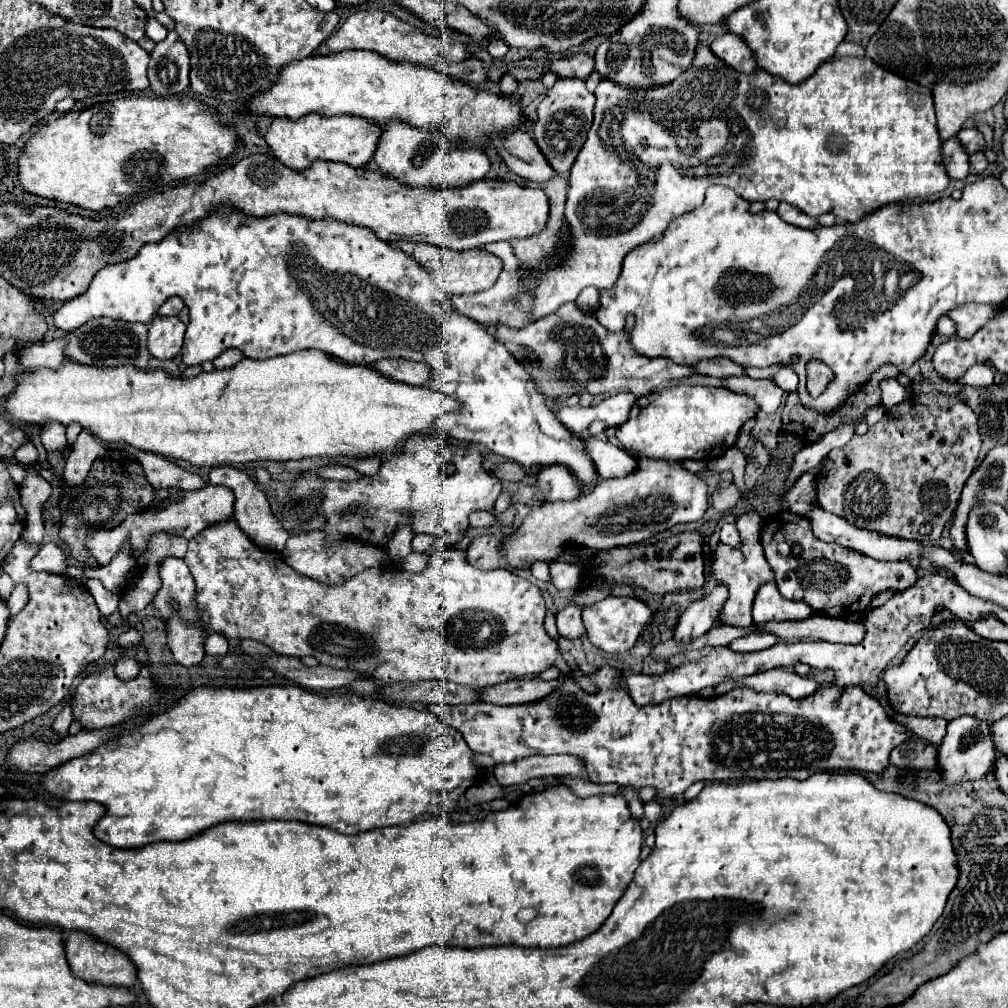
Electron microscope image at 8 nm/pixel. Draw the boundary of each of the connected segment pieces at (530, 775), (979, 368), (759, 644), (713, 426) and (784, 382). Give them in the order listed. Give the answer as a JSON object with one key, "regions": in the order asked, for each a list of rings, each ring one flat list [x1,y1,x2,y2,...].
{"regions":[[[532,756,522,758,510,764,496,764,494,778,500,786,520,786,534,778,548,778,548,776,584,776,586,778,586,762,572,756]],[[974,364,972,368,968,368,968,372,960,378,962,384,970,384,970,386,988,386,990,382,994,382,994,368,988,364]],[[750,634,750,636,744,636,744,638,732,640,728,644,728,648,738,652,738,654,750,654,750,652,758,652,758,650,770,648,776,642,778,642,778,638,774,638,772,634]],[[674,386,662,392,652,392,648,396,638,398,634,402,630,418,616,428,616,438,620,440,622,448,634,456,648,456,666,462,682,462,686,458,692,460,710,460,720,456,724,450,732,448,738,440,738,432,742,424,756,414,758,406,752,398,744,394,736,394,726,388,708,388,708,386]],[[782,368,776,376,774,376,774,380,778,382,778,386,782,388,782,390,786,390,786,392,794,392,796,388,798,388,798,374,792,370,792,368]]]}

